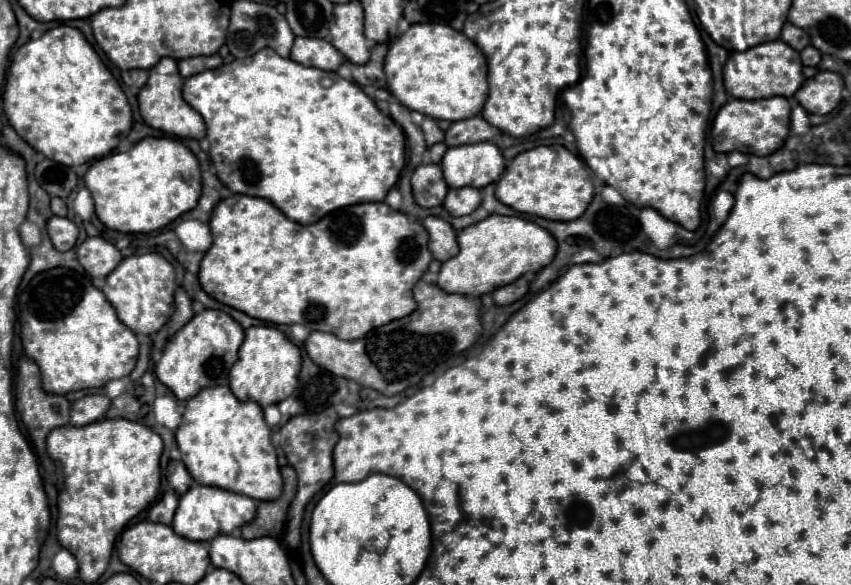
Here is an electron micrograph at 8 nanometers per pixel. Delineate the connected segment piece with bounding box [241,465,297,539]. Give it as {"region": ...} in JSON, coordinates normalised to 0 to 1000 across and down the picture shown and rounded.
{"region":[[[342,795],[330,798],[330,812],[335,822],[330,850],[323,856],[304,860],[302,884],[297,887],[297,894],[293,894],[283,904],[286,921],[300,921],[302,915],[321,915],[325,921],[333,918],[333,897],[335,897],[337,870],[340,870],[340,860],[344,856],[344,846],[347,846],[344,836],[349,836],[349,812],[347,812]]]}

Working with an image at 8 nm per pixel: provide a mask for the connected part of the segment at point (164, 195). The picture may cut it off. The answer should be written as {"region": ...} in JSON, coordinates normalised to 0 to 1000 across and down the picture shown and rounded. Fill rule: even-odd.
{"region":[[[170,234],[152,258],[109,275],[100,296],[100,316],[109,337],[112,364],[123,388],[142,398],[180,398],[231,350],[231,303],[236,333],[231,279],[231,268],[210,238]]]}

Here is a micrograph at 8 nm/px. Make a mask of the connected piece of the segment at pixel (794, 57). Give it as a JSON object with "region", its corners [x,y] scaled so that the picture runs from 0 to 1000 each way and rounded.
{"region":[[[918,67],[894,74],[890,80],[882,80],[873,91],[859,91],[852,115],[850,115],[850,135],[852,135],[852,156],[864,169],[901,169],[901,166],[932,166],[941,142],[946,138],[941,125],[944,111],[939,101],[939,91],[932,87],[925,74]]]}

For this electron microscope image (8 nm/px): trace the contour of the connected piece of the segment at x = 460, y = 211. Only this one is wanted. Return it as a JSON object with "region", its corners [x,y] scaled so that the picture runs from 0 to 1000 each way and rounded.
{"region":[[[542,320],[542,323],[528,323],[521,354],[532,371],[544,371],[556,364],[565,347],[565,326],[558,320]]]}

